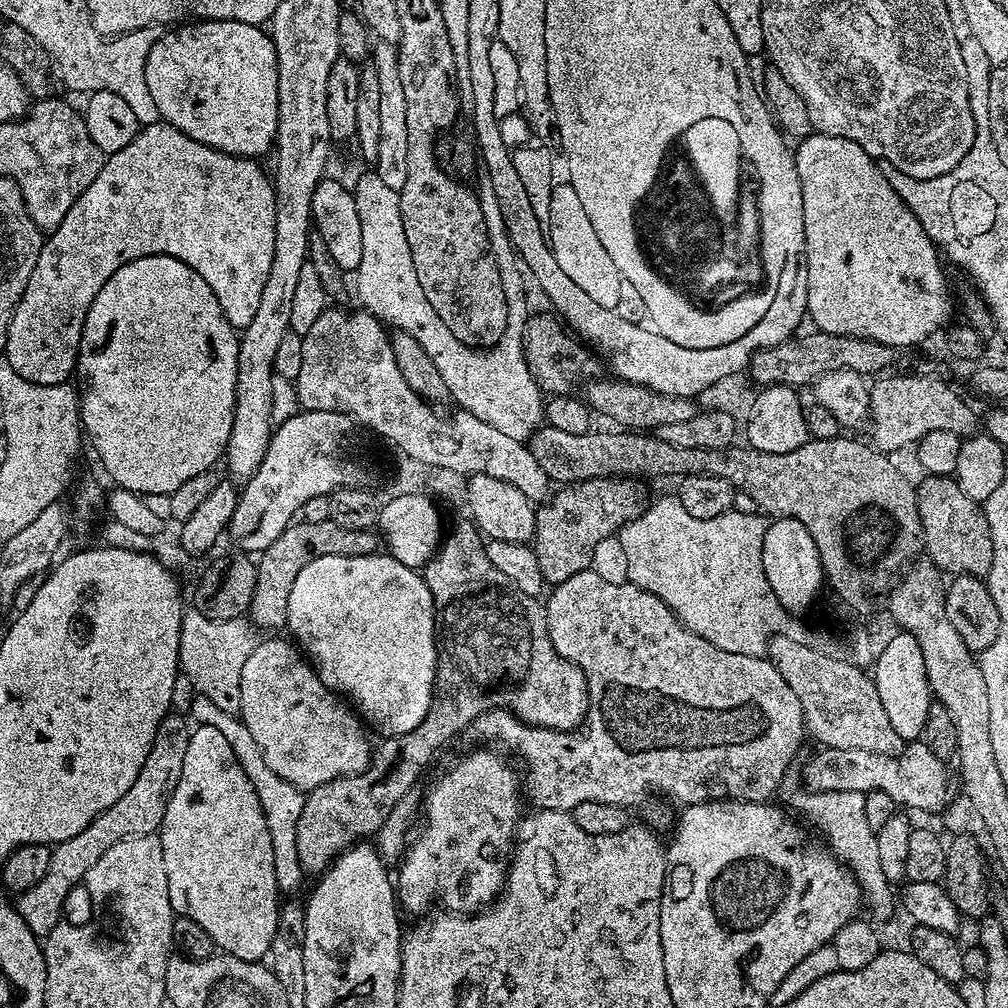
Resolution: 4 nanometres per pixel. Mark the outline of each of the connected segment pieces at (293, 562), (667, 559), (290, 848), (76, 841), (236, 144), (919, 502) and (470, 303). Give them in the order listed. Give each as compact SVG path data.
M301 519L299 522L289 524L288 528L273 542L269 548L265 548L263 552L259 553L258 563L256 566L256 585L254 586L254 598L252 599L252 607L250 609L250 619L257 629L264 630L264 628L281 628L283 629L288 622L288 607L290 606L290 590L294 590L294 578L298 578L298 574L302 570L302 566L306 566L314 558L324 558L326 556L370 556L377 551L376 540L378 544L378 536L375 531L369 530L366 532L355 532L354 530L346 530L342 526L338 526L333 520L326 520L324 522L310 522Z
M679 499L660 500L650 505L648 512L641 511L635 520L629 520L618 535L622 550L626 550L629 581L662 598L685 628L706 638L706 642L718 646L718 650L764 656L770 639L769 633L764 633L764 608L775 609L778 601L762 570L760 557L769 521L763 515L752 512L733 510L724 512L718 518L703 520L686 514Z
M197 695L192 701L190 716L193 721L196 719L195 723L197 725L214 726L226 737L226 742L230 742L230 750L234 750L234 758L238 758L242 770L246 770L246 778L250 778L250 782L254 786L254 794L258 794L258 802L262 806L266 826L270 830L270 846L274 846L276 884L281 893L288 894L288 892L294 891L304 878L296 846L296 823L298 822L298 814L302 814L305 793L294 787L290 782L278 778L278 774L274 774L274 770L270 770L270 766L266 766L266 762L262 758L250 730L244 725L239 715L226 710L218 710L218 706L214 706L214 702L210 702L210 698Z
M169 714L164 718L156 731L150 754L146 754L142 770L138 770L138 778L134 778L134 786L130 786L130 790L126 790L126 794L122 794L122 798L118 798L110 810L98 814L80 834L74 834L74 838L66 838L55 845L42 882L19 893L18 915L36 937L47 938L54 926L61 923L63 916L60 915L64 912L68 895L75 890L76 884L78 888L90 866L94 866L94 862L98 862L98 858L102 858L110 846L131 836L150 836L159 831L166 806L174 794L174 786L178 786L178 778L182 778L182 758L186 758L186 746L190 742L190 724L184 719L180 714Z
M196 20L167 29L146 58L146 86L163 123L231 156L251 157L264 148L264 124L278 122L278 66L271 35L263 27L237 20Z
M925 475L916 488L916 505L920 519L922 544L926 556L944 572L953 577L972 575L987 577L994 562L994 550L990 538L990 526L984 517L984 509L977 501L970 499L956 485L952 476Z
M412 128L412 152L406 153L406 186L402 186L402 190L399 193L399 209L402 215L402 226L405 227L406 242L409 243L410 254L414 261L414 270L417 271L418 282L421 283L422 290L425 291L427 302L433 307L434 312L438 314L438 318L442 319L447 330L454 335L454 338L464 345L472 347L491 347L496 344L497 340L502 336L502 332L504 332L507 306L502 284L500 283L500 274L498 274L498 268L496 268L495 258L492 256L486 224L484 224L477 193L471 187L468 189L466 185L459 184L459 182L464 182L457 179L455 175L449 174L446 168L446 173L444 173L443 166L438 162L438 152L428 152L428 136L416 136L416 132L428 132L428 128Z

